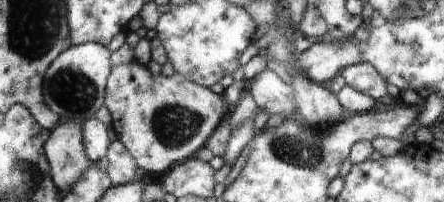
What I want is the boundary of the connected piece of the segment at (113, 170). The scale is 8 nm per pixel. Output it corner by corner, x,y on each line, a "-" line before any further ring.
118,139
109,144
105,159
109,165
107,171
113,185
122,186
136,179
135,169
138,165

